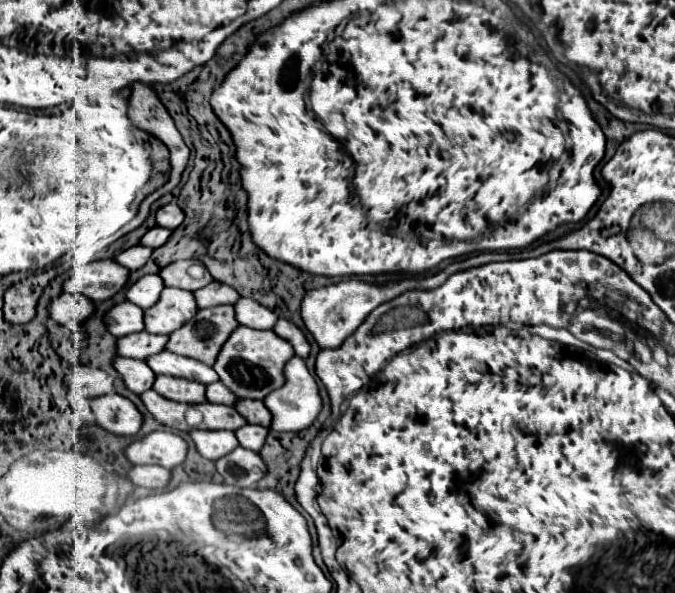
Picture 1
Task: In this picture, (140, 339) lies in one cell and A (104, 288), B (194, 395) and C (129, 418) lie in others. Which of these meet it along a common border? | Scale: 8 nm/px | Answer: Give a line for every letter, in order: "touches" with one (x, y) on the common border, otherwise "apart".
A: apart
B: apart
C: apart

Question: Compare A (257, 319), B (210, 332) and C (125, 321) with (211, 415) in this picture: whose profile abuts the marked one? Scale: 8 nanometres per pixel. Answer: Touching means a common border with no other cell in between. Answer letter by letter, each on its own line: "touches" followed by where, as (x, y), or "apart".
A: apart
B: apart
C: apart

